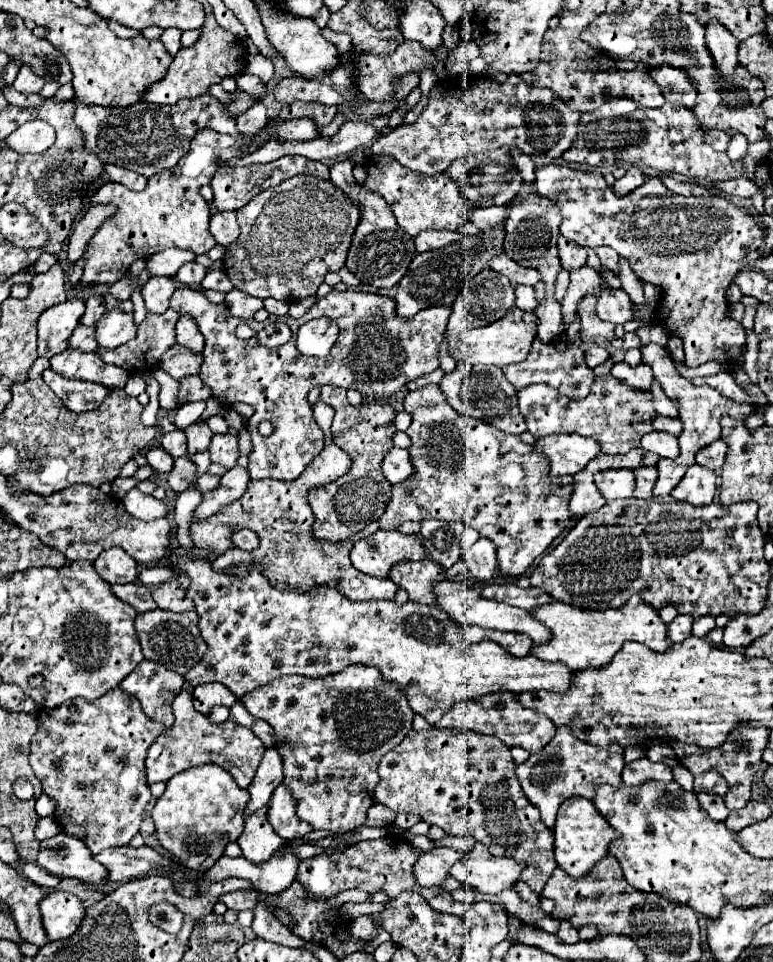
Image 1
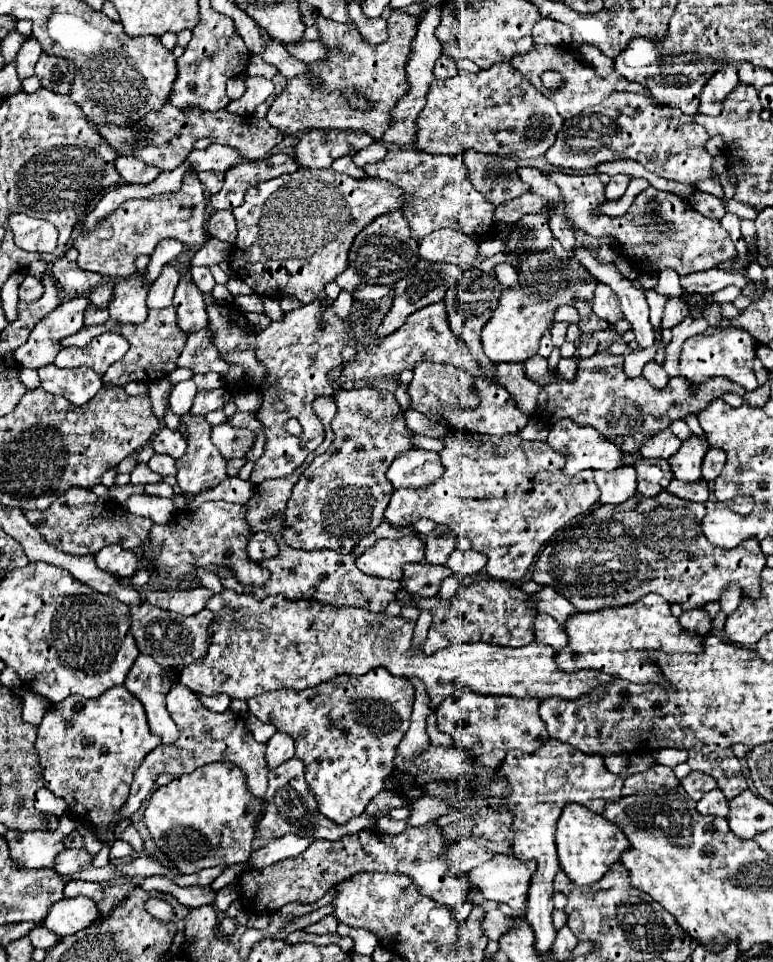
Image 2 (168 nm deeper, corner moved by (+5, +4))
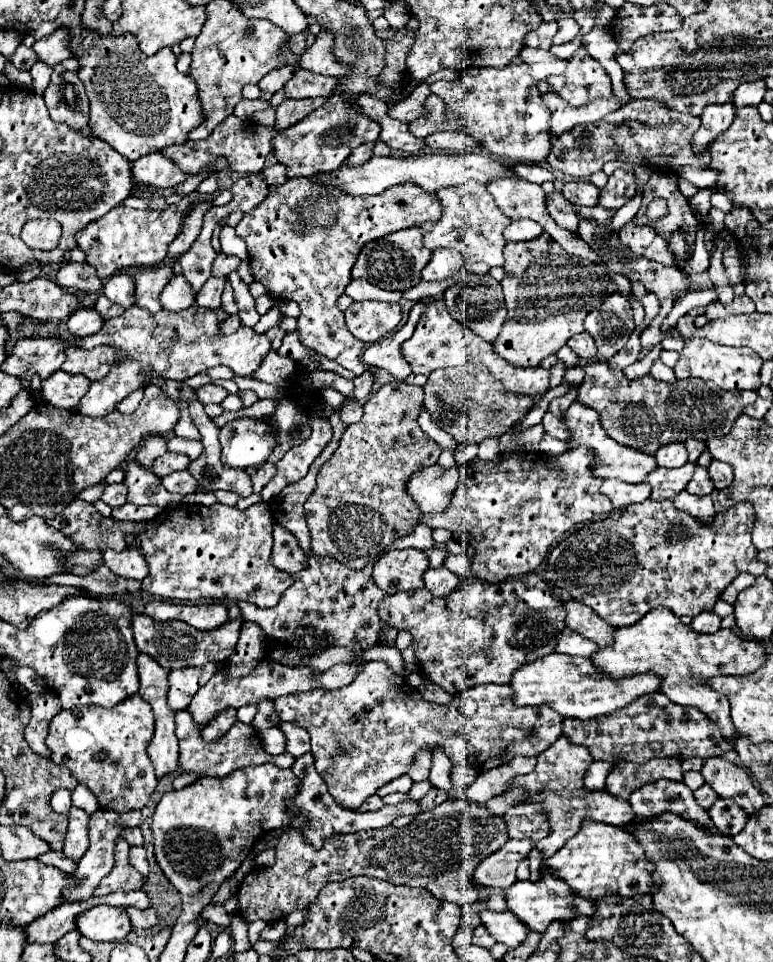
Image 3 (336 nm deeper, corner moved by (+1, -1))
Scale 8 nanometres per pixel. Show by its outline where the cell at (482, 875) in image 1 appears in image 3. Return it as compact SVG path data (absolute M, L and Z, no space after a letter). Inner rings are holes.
M542 872L542 880L540 882L530 882L530 880L514 882L504 894L506 894L508 910L514 912L518 916L518 920L522 924L526 924L534 932L546 932L548 924L552 924L552 922L568 924L568 922L572 922L578 916L578 910L574 906L572 888L564 880L558 880L552 874L548 874L548 872Z

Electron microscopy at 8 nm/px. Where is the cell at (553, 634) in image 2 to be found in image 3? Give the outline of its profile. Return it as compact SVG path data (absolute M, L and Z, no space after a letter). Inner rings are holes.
M566 628L556 644L556 652L560 654L570 654L570 656L592 656L594 652L598 652L600 648L592 642L586 640L584 636L578 636L578 632Z

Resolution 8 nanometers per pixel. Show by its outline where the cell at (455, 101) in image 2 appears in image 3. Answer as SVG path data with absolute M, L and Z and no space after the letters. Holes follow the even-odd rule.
M516 56L510 64L501 70L482 68L480 76L468 76L454 82L434 82L430 90L448 104L448 110L454 114L464 114L468 128L486 152L496 156L508 156L512 160L540 162L550 154L550 134L548 134L551 112L544 104L530 70L524 60ZM544 130L544 132L540 132Z

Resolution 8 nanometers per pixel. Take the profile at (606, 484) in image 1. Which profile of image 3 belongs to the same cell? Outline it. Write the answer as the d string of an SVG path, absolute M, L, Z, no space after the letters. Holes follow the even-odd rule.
M604 480L602 492L612 500L614 508L620 510L650 498L650 484L626 484L620 480Z

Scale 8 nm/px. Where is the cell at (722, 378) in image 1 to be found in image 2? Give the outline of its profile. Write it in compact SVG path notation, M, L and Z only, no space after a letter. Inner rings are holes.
M598 351L590 359L580 359L576 379L584 381L556 381L544 385L538 393L534 417L540 417L540 421L546 425L554 425L560 419L574 419L574 423L582 427L594 427L606 439L622 447L624 453L636 453L650 435L666 429L670 421L682 419L686 413L698 413L726 391L740 397L746 393L740 385L722 377L700 383L696 395L690 395L688 381L684 377L672 377L666 389L656 389L644 377L626 377L622 371L622 357L610 355L608 351Z

